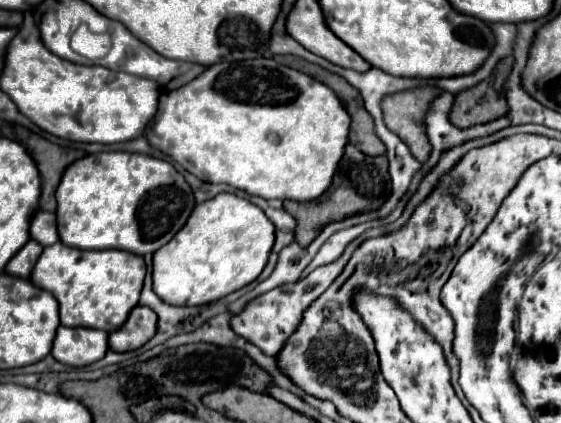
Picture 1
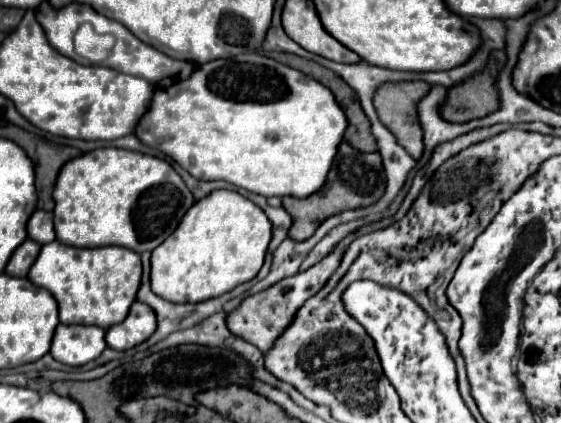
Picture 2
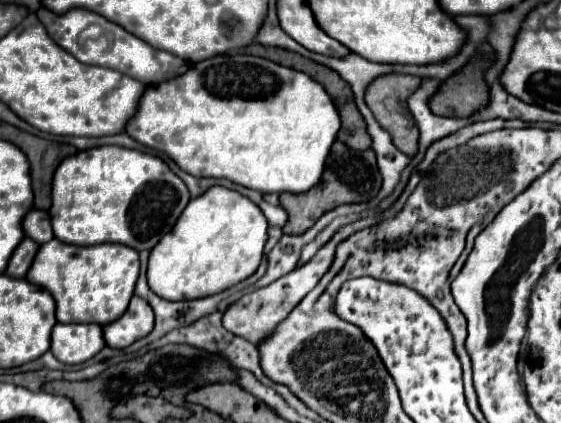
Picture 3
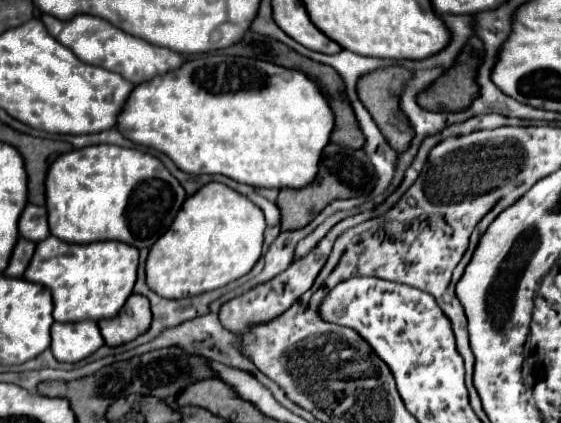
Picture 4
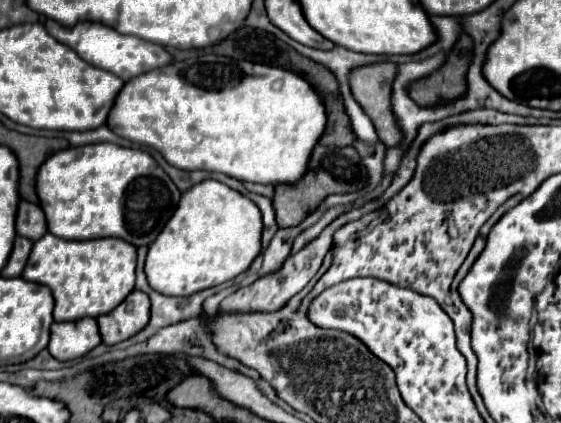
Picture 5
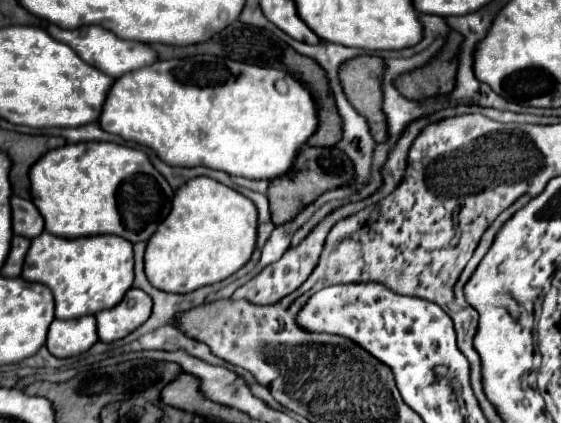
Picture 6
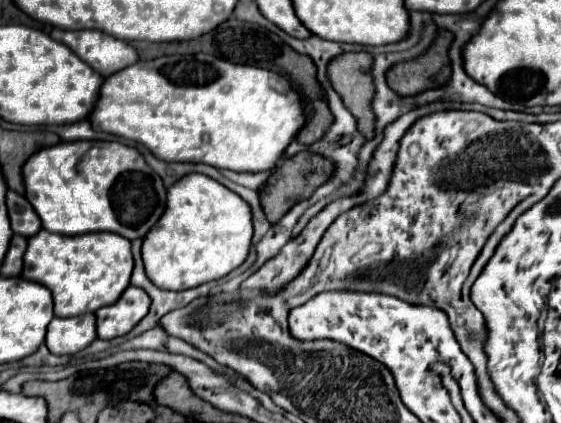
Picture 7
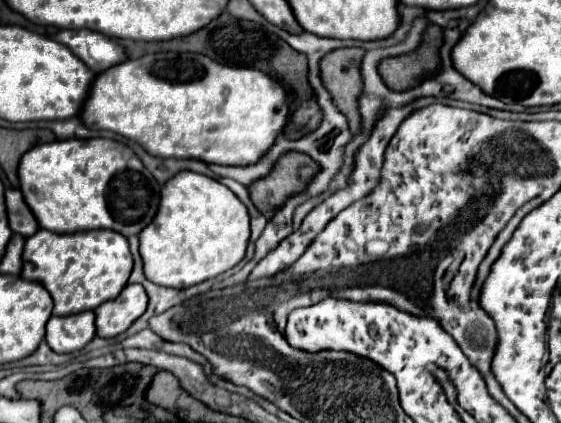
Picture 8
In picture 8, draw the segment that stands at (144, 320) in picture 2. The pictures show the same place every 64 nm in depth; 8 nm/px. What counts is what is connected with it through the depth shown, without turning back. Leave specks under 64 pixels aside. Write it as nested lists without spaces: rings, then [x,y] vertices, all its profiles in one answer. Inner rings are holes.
[[[128,284],[120,296],[112,302],[104,302],[94,310],[96,334],[100,338],[114,338],[126,332],[134,320],[138,320],[148,306],[148,296],[140,284]]]

